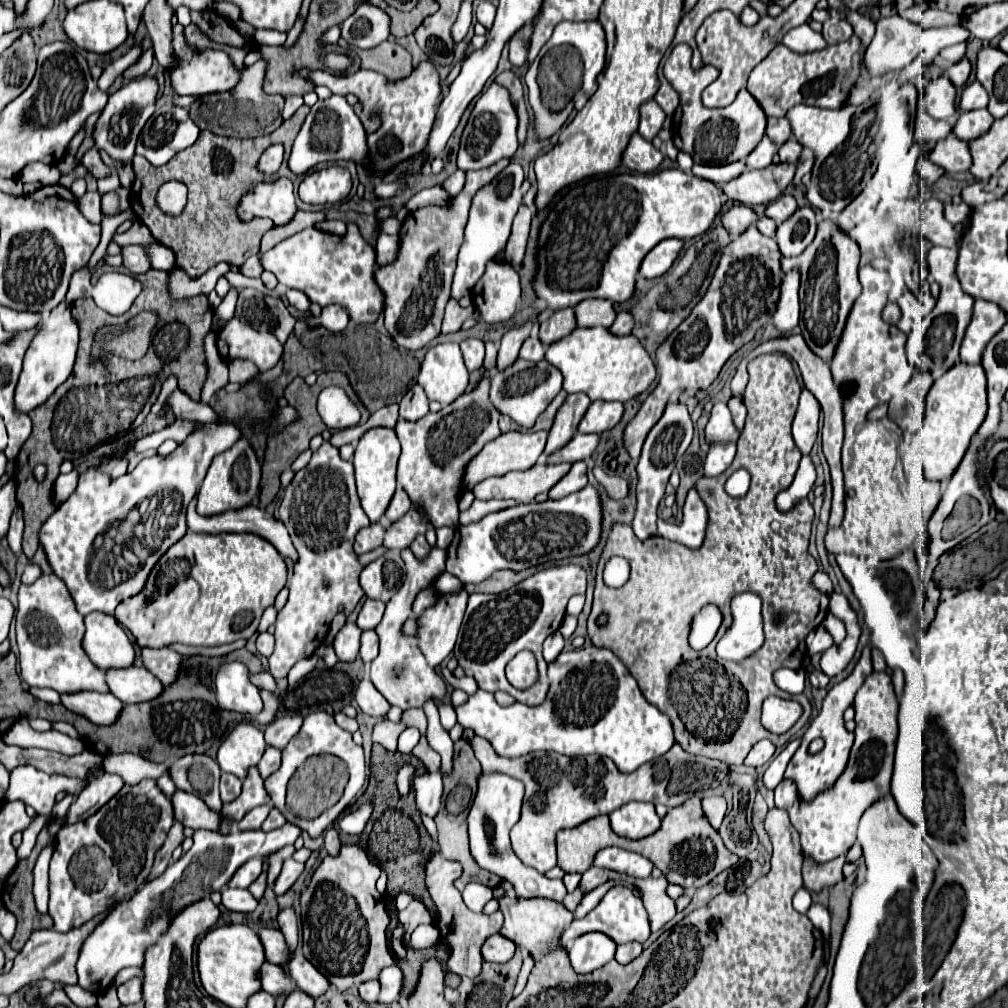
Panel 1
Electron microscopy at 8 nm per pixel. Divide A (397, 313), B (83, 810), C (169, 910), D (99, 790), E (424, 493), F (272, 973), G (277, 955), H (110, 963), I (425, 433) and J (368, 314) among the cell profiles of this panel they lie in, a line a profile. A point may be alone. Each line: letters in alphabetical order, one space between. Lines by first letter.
A
B D
C H
E I
F
G
J

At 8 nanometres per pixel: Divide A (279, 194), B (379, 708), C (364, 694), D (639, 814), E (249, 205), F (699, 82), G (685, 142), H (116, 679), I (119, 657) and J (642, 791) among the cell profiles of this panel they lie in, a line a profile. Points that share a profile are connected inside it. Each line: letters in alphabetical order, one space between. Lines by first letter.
A E
B C
D
F G
H
I
J

